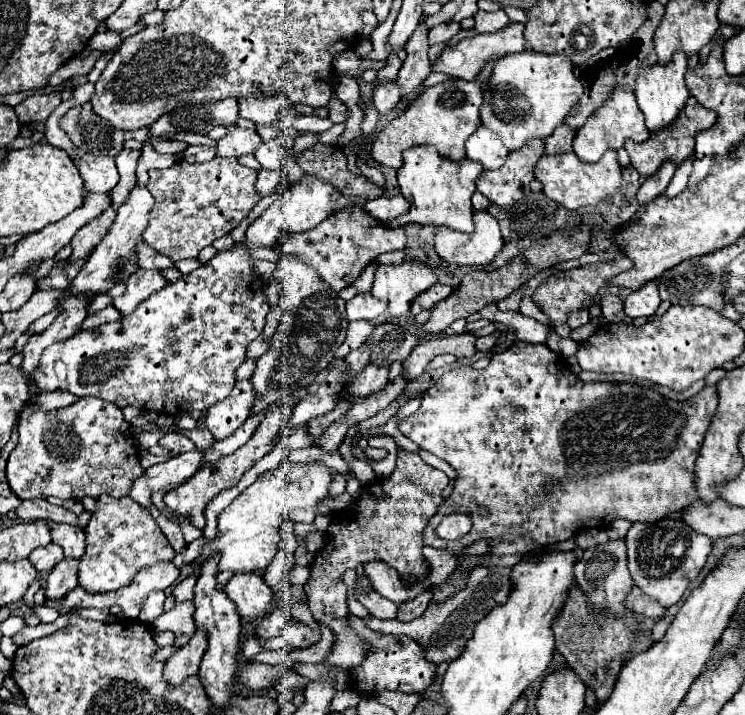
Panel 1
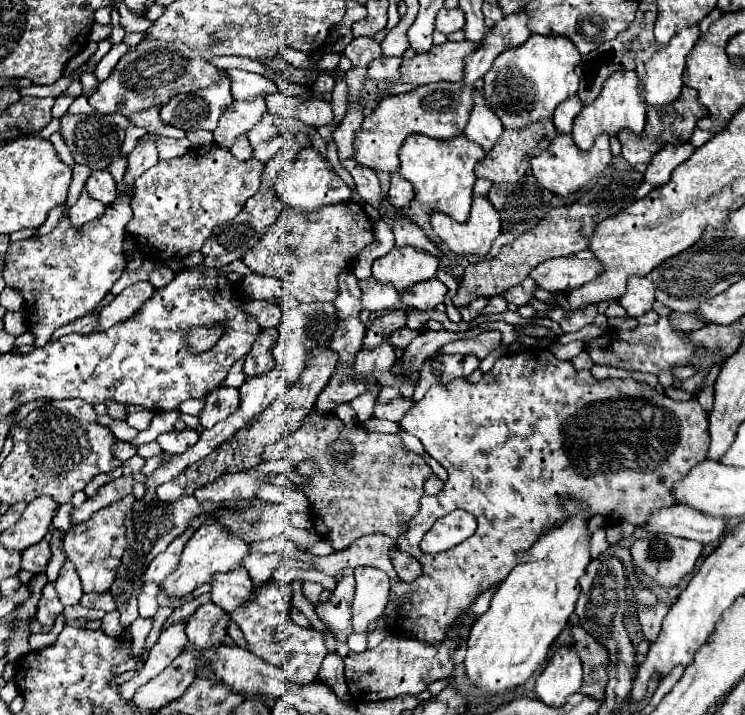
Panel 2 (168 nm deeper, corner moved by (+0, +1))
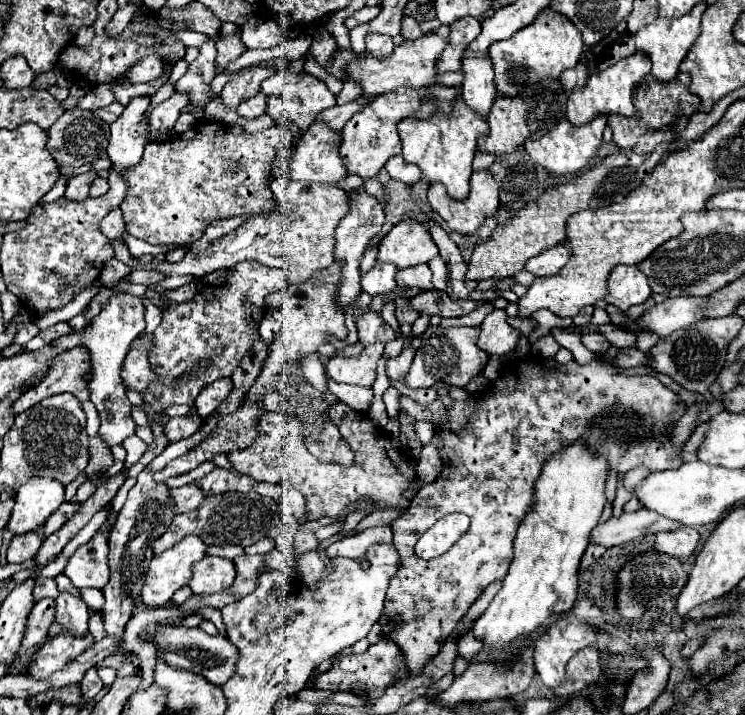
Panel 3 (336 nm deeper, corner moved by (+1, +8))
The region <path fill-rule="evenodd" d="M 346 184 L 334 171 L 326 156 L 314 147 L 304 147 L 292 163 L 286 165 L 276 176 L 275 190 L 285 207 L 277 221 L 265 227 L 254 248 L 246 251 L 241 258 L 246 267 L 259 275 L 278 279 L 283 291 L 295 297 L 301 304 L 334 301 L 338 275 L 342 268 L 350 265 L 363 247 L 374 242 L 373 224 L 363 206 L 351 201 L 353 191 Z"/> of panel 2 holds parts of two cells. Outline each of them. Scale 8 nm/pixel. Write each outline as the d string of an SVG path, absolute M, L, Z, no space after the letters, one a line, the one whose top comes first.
M304 147L296 158L286 165L275 180L275 190L283 201L283 204L290 206L295 211L312 212L326 205L335 205L336 203L346 203L351 200L353 191L346 185L340 175L334 171L326 156L314 149L314 147Z
M348 200L312 212L295 211L285 205L277 221L265 227L258 243L246 251L241 260L254 273L278 279L283 291L301 304L332 302L342 268L350 265L362 248L373 242L373 224L359 203Z

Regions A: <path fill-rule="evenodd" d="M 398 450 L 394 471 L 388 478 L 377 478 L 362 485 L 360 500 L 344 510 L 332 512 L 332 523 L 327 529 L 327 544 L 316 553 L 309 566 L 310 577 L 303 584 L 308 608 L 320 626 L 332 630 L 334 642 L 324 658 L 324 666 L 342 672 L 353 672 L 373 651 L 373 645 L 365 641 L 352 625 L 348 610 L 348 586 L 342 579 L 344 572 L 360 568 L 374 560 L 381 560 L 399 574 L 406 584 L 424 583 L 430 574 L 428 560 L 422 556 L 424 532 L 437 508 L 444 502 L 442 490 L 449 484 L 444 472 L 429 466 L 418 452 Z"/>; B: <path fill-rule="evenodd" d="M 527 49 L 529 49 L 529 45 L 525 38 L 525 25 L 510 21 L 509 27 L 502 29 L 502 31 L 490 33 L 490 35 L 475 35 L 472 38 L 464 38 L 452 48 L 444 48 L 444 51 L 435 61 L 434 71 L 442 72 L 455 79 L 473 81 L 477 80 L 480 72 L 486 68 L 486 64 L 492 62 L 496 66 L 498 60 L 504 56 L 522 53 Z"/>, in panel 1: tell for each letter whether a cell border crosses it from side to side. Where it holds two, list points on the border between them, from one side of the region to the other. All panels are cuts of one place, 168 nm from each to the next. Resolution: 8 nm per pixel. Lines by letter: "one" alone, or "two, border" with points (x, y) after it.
A: one
B: one

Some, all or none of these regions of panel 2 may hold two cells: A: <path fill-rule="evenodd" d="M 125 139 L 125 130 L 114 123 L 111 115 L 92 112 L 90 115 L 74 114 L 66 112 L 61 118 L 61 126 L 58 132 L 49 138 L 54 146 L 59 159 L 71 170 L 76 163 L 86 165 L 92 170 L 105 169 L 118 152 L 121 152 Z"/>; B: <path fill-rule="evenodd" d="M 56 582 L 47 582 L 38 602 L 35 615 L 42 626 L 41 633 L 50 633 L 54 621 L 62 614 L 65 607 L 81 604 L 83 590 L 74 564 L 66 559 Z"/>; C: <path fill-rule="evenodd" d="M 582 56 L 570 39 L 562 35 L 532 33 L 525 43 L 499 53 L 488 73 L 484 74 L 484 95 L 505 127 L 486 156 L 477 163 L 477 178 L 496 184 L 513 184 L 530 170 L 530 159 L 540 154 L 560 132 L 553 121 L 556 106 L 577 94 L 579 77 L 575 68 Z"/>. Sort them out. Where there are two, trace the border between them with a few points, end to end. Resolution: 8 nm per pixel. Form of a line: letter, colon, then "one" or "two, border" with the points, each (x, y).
A: two, border (59, 131), (67, 147), (75, 163)
B: two, border (54, 583), (53, 589), (57, 594), (58, 601), (64, 607)
C: two, border (552, 118), (538, 118), (526, 126), (517, 129), (505, 128)

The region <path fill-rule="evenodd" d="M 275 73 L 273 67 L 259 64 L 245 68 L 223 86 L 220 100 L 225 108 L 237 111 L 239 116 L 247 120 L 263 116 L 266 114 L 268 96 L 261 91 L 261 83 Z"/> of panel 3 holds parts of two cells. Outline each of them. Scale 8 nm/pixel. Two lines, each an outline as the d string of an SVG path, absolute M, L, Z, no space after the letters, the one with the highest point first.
M259 64L245 68L242 73L235 75L223 86L220 100L222 100L225 108L236 111L242 101L249 100L258 92L262 92L261 83L263 80L268 80L275 73L276 71L273 67L262 67Z
M258 92L257 95L252 96L249 100L242 101L241 105L237 107L237 114L247 120L254 120L259 116L266 114L268 96L264 92Z

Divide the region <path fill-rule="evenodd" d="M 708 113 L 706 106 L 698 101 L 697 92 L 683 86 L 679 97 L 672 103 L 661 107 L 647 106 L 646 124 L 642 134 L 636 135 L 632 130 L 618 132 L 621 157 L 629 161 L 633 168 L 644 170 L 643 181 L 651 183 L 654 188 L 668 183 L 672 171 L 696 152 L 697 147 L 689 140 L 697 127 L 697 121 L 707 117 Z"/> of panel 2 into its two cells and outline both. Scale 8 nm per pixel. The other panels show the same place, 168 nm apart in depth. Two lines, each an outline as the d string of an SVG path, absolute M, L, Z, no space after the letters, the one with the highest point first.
M683 86L679 97L672 103L661 107L647 106L646 124L642 134L636 135L632 130L618 132L617 138L621 146L621 157L629 161L633 168L644 170L664 145L681 145L681 143L690 140L695 127L697 127L697 121L707 117L708 113L706 106L698 101L697 92L690 87Z
M689 140L681 145L664 145L644 169L643 181L651 183L654 188L668 183L672 171L691 157L696 152L696 148Z

